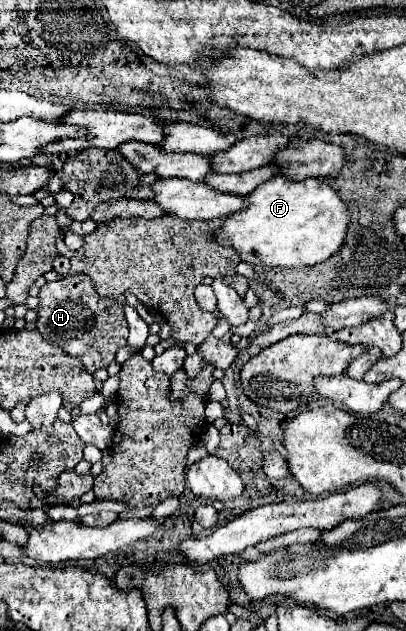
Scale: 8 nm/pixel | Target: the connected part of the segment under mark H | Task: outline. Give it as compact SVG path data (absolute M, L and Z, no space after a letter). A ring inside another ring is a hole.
M73 274L55 282L47 282L37 296L39 308L35 326L41 336L47 342L59 346L63 352L81 358L91 374L99 368L107 368L117 350L127 344L129 328L123 314L123 304L99 296L95 292L93 280L87 274Z

